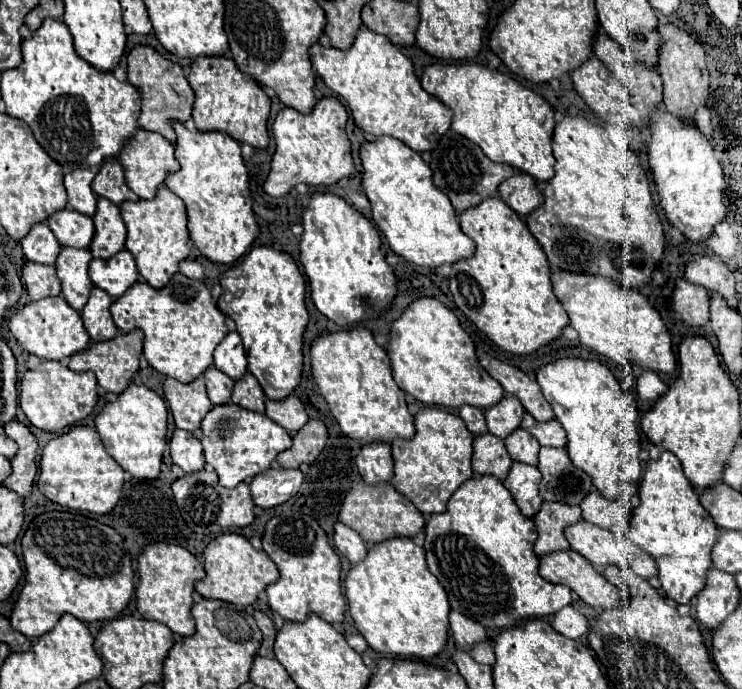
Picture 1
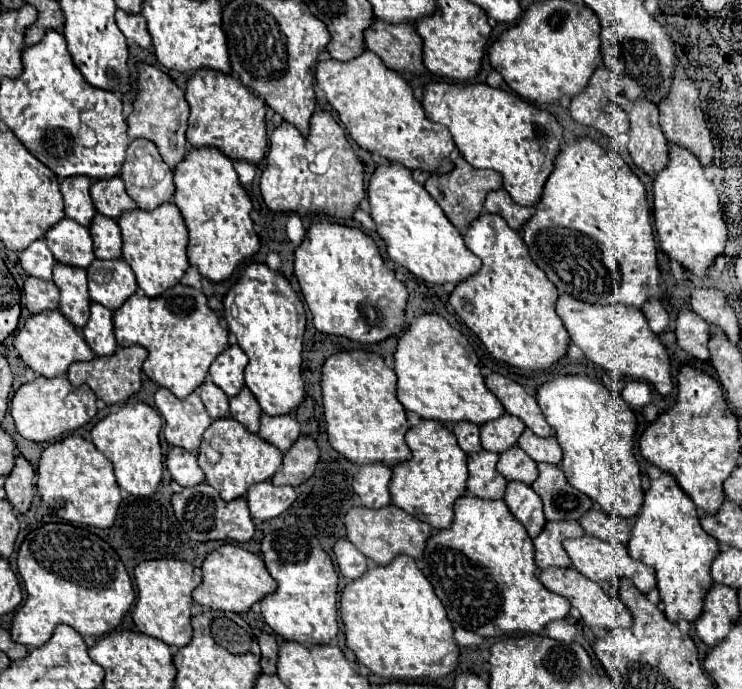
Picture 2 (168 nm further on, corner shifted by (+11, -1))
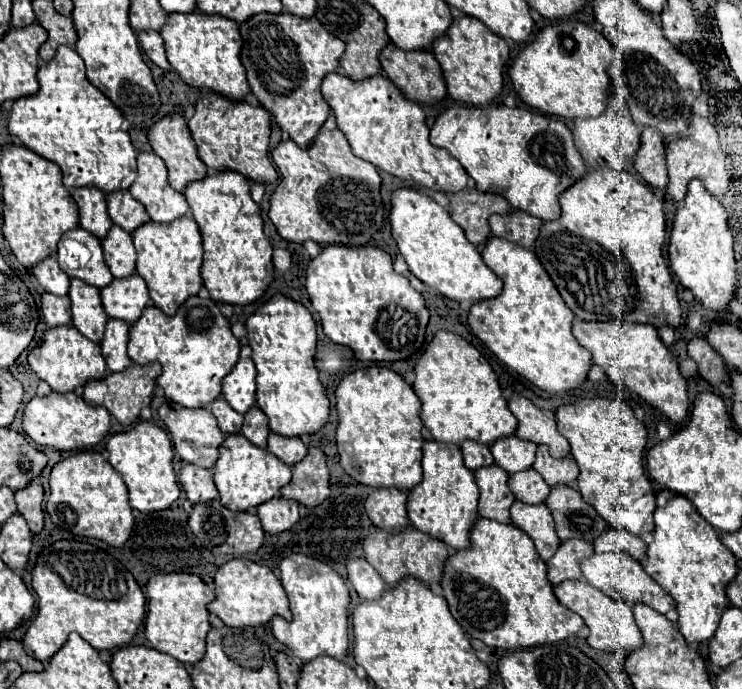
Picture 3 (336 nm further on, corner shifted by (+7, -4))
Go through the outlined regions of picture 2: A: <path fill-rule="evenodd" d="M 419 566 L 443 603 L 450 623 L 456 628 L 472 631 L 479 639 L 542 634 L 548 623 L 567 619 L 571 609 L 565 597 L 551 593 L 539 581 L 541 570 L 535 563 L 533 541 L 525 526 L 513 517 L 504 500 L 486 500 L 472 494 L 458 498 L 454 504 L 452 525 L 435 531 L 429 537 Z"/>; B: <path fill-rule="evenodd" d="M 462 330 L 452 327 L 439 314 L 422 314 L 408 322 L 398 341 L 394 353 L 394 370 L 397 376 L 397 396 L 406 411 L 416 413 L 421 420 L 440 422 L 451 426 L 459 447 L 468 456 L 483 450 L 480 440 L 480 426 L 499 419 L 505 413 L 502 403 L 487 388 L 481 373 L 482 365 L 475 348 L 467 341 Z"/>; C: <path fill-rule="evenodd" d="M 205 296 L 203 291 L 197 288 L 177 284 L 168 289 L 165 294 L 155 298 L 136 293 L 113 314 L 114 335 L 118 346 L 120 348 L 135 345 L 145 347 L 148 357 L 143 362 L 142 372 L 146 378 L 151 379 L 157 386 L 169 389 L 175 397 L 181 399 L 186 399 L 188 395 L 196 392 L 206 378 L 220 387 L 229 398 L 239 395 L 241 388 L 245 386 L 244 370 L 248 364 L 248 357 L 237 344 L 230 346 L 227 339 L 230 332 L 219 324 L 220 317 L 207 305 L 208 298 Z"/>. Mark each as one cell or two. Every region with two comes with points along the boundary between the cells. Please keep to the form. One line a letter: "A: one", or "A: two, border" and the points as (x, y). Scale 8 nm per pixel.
A: one
B: two, border (449, 425), (459, 421), (467, 421), (479, 426)
C: two, border (229, 347), (226, 347), (212, 361), (207, 372), (208, 377)

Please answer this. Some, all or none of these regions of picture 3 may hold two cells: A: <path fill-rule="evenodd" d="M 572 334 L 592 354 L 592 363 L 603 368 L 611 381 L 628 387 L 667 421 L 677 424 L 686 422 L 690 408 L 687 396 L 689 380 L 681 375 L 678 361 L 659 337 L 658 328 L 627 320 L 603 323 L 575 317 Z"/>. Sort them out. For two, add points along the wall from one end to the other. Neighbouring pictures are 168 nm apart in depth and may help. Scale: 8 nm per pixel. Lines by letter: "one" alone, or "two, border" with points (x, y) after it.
A: one

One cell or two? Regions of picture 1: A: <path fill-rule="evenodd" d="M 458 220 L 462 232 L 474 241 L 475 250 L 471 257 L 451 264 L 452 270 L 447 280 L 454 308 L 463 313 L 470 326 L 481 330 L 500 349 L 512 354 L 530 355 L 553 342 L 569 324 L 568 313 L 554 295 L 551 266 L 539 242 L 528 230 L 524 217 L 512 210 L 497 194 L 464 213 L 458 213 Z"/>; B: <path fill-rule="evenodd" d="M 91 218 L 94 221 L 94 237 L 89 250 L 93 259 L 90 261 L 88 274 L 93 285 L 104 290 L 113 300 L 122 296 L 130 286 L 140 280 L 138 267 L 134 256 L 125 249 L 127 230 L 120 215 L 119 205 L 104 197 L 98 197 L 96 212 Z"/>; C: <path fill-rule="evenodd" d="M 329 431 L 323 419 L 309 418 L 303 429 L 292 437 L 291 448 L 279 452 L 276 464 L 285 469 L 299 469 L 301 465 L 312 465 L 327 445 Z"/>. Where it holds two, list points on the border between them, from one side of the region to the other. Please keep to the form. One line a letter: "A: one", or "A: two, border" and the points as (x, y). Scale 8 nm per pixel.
A: one
B: two, border (124, 249), (120, 249), (109, 257), (93, 258)
C: one

